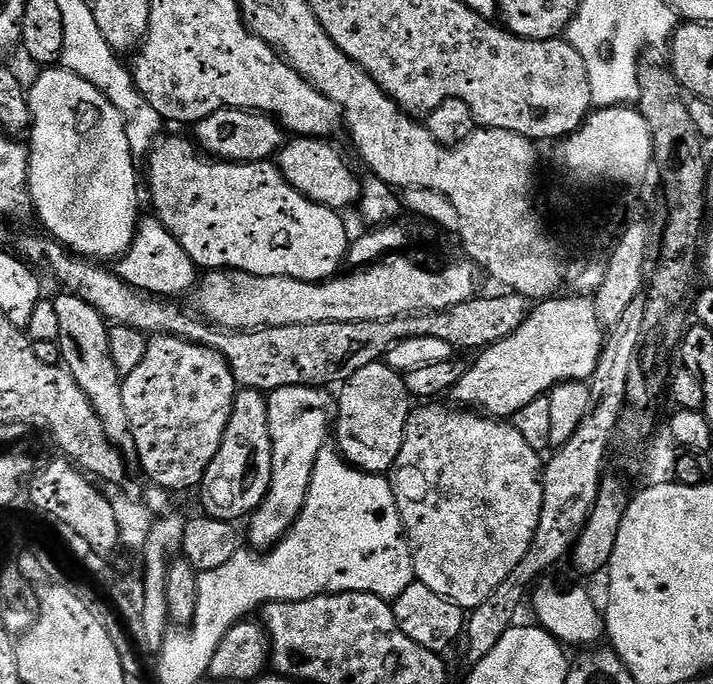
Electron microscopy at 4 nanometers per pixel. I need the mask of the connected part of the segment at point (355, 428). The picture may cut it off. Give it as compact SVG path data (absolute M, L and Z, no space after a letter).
M386 362L362 366L358 374L339 385L338 403L334 408L335 447L354 468L377 474L391 473L398 450L404 445L404 431L413 407L413 397L409 396L401 373Z

